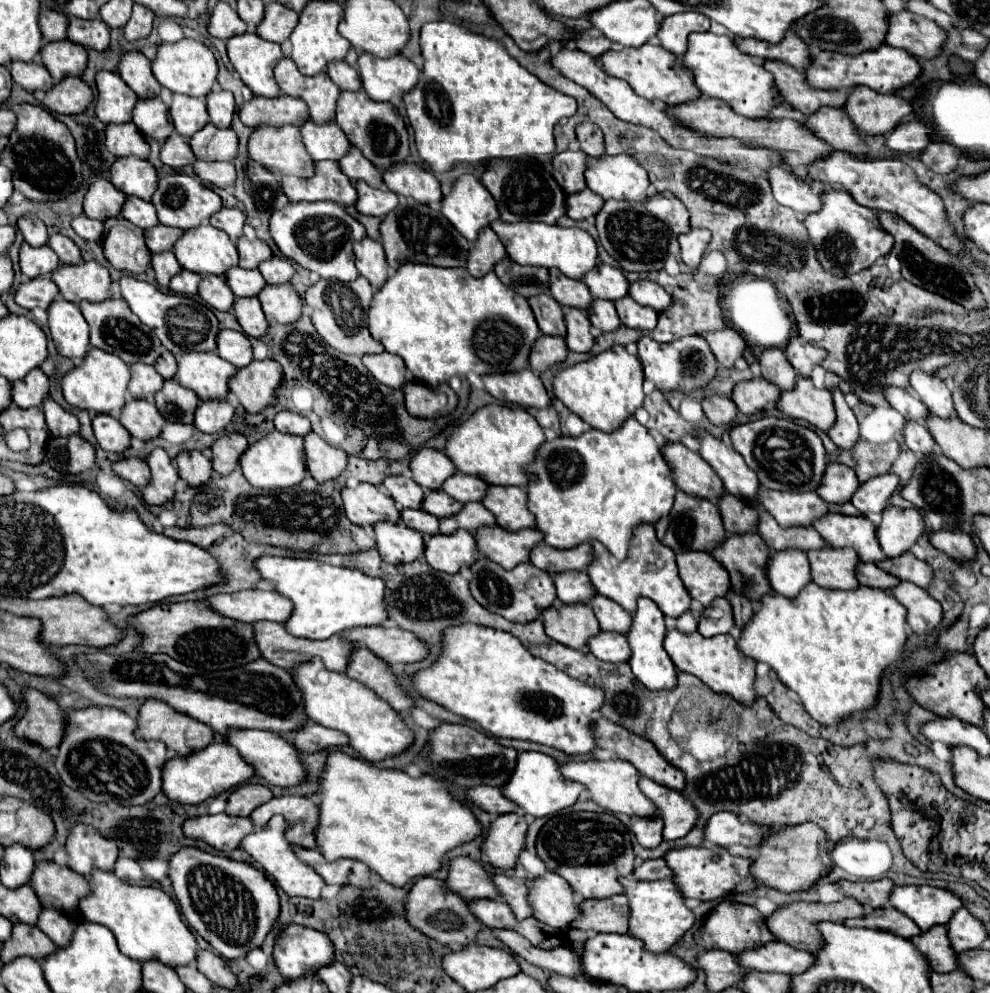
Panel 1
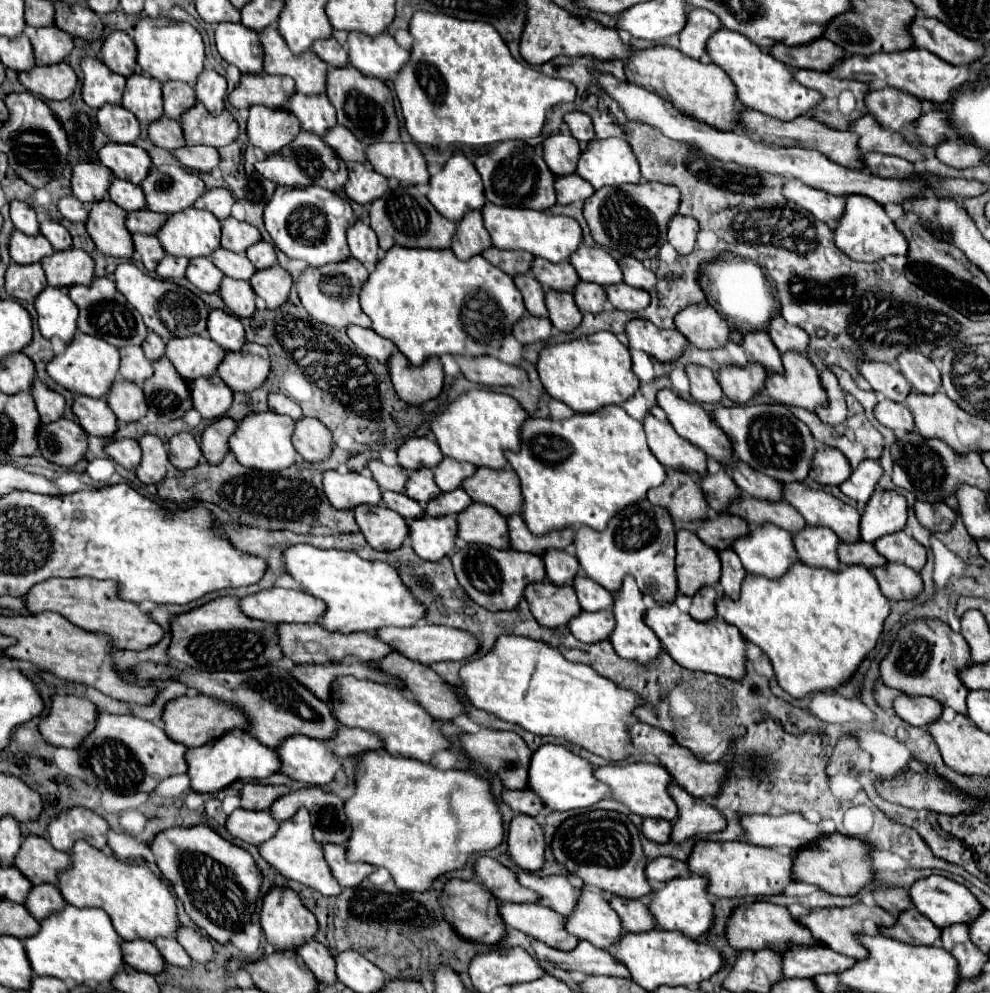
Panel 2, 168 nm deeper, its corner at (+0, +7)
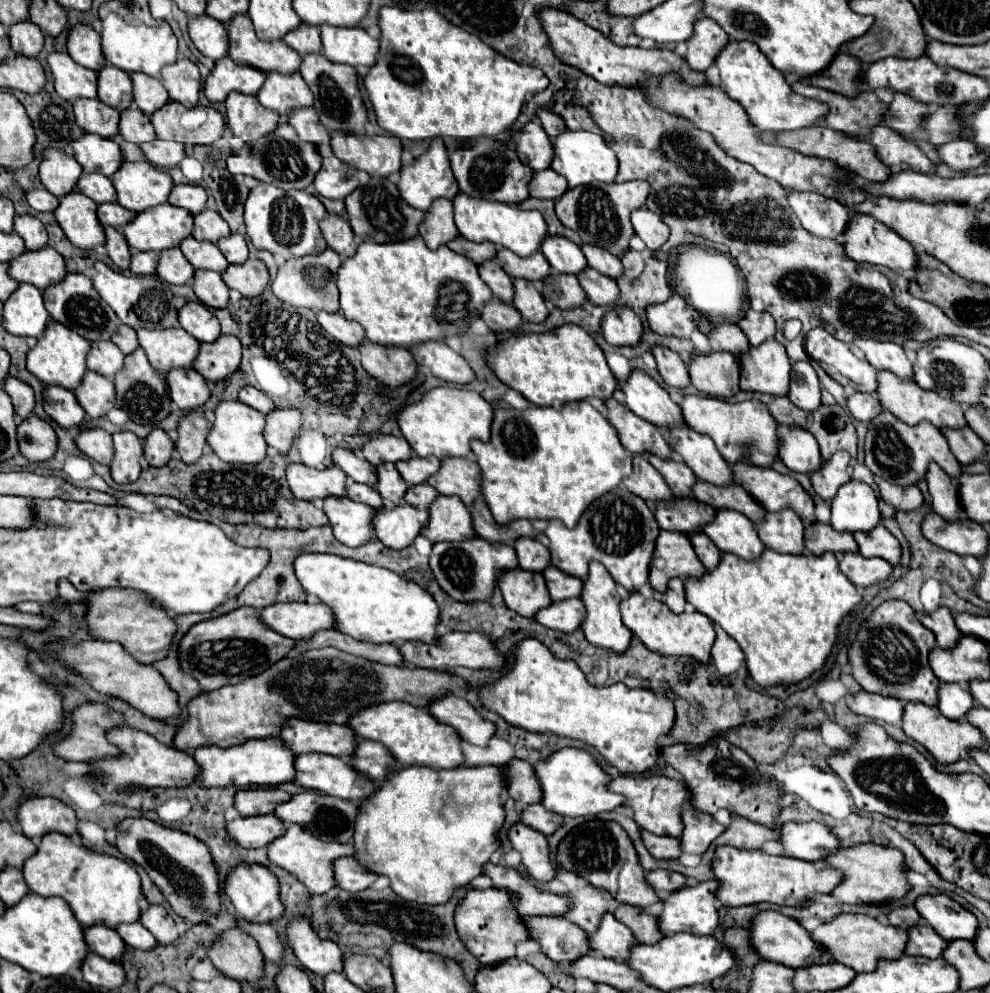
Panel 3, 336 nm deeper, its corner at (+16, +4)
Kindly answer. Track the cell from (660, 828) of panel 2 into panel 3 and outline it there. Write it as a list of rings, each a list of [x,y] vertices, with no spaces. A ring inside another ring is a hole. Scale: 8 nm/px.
[[[642,830],[642,840],[654,858],[678,858],[680,856],[680,840],[678,838],[656,836],[648,830]]]

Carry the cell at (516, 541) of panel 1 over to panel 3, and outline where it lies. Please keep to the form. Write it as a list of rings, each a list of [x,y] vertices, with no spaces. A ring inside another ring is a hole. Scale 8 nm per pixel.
[[[440,496],[430,508],[430,522],[422,536],[432,542],[456,542],[476,538],[472,528],[472,514],[456,496]]]

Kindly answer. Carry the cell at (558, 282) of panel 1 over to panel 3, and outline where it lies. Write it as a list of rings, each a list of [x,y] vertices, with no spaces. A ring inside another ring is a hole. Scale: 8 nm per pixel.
[[[498,248],[496,262],[504,268],[510,278],[524,278],[530,282],[542,282],[550,276],[550,264],[542,252],[536,252],[528,258],[520,258],[506,248]]]

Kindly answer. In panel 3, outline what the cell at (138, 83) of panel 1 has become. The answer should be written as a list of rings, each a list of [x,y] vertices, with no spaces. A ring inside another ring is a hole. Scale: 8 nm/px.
[[[78,24],[68,34],[68,48],[74,62],[82,64],[84,68],[92,68],[94,72],[100,72],[100,68],[106,66],[100,34],[94,32],[92,26]]]

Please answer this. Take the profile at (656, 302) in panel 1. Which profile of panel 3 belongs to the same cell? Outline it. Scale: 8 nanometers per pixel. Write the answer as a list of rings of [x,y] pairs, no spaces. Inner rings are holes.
[[[584,244],[584,246],[582,246],[582,252],[584,252],[584,256],[586,256],[590,268],[594,268],[594,270],[598,270],[600,274],[604,274],[604,276],[608,276],[608,278],[614,278],[614,280],[622,276],[624,266],[622,266],[622,262],[620,262],[618,256],[606,252],[606,250],[602,250],[602,248],[590,246],[590,244]]]

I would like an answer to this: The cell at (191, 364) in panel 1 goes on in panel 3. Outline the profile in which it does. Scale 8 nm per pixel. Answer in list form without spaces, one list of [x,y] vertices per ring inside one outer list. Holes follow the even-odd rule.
[[[182,328],[138,330],[140,346],[146,350],[152,368],[166,374],[172,368],[192,368],[200,354],[200,344]]]

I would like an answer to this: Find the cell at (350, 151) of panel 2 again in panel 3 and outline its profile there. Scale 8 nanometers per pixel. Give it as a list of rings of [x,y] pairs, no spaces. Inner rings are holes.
[[[298,108],[288,118],[288,124],[294,126],[296,134],[304,142],[312,144],[330,144],[330,132],[320,124],[314,108]]]

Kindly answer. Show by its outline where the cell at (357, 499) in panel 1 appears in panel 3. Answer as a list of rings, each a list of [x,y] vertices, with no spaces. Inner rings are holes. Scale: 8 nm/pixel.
[[[290,464],[286,468],[286,478],[290,490],[296,498],[312,502],[314,498],[328,498],[328,496],[346,496],[346,476],[340,468],[326,468],[316,470],[304,464]]]

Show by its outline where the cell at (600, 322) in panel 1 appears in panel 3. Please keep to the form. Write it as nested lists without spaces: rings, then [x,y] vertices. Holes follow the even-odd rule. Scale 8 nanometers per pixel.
[[[552,274],[540,282],[540,292],[550,306],[572,310],[584,304],[586,296],[580,288],[580,282],[572,274]]]

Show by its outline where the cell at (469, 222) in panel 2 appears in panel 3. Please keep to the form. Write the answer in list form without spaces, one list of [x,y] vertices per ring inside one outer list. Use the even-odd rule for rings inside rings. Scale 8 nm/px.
[[[436,200],[420,224],[420,236],[426,246],[436,250],[460,236],[454,224],[454,206],[450,200]]]

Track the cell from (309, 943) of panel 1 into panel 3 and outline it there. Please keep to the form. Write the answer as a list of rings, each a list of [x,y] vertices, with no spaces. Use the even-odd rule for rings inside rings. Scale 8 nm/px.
[[[258,864],[238,866],[226,878],[224,892],[236,908],[236,918],[242,918],[254,924],[268,924],[284,916],[284,904],[280,902],[280,896],[278,896],[278,878],[266,866],[258,866]]]

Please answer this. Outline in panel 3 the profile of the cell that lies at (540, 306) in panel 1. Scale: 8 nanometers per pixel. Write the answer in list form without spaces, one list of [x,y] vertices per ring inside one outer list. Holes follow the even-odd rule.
[[[488,260],[484,264],[478,266],[480,278],[492,288],[494,296],[506,304],[512,304],[512,296],[514,296],[514,282],[512,278],[500,268],[500,264]]]

